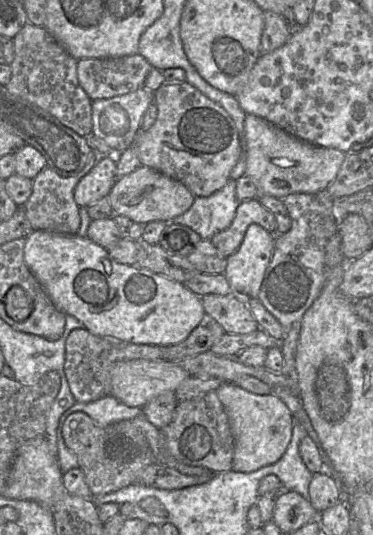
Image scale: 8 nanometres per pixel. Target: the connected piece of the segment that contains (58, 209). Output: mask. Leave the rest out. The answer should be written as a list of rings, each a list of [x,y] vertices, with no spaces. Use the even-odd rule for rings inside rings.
[[[96,153],[96,158],[90,159],[85,167],[73,177],[62,177],[47,167],[33,179],[32,194],[22,206],[33,230],[44,230],[62,235],[76,235],[78,233],[81,217],[80,207],[74,200],[74,190],[79,181],[94,167],[98,159],[99,156]]]

